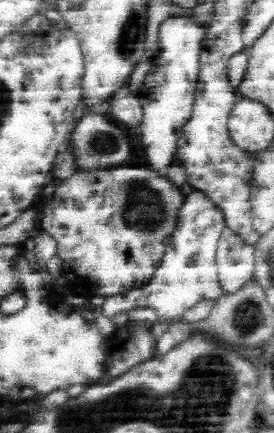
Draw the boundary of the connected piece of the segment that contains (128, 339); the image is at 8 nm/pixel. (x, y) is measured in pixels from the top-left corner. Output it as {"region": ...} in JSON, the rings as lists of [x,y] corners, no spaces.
{"region":[[[128,321],[105,341],[105,372],[112,378],[127,374],[135,365],[154,356],[155,338],[149,328],[139,323]]]}

